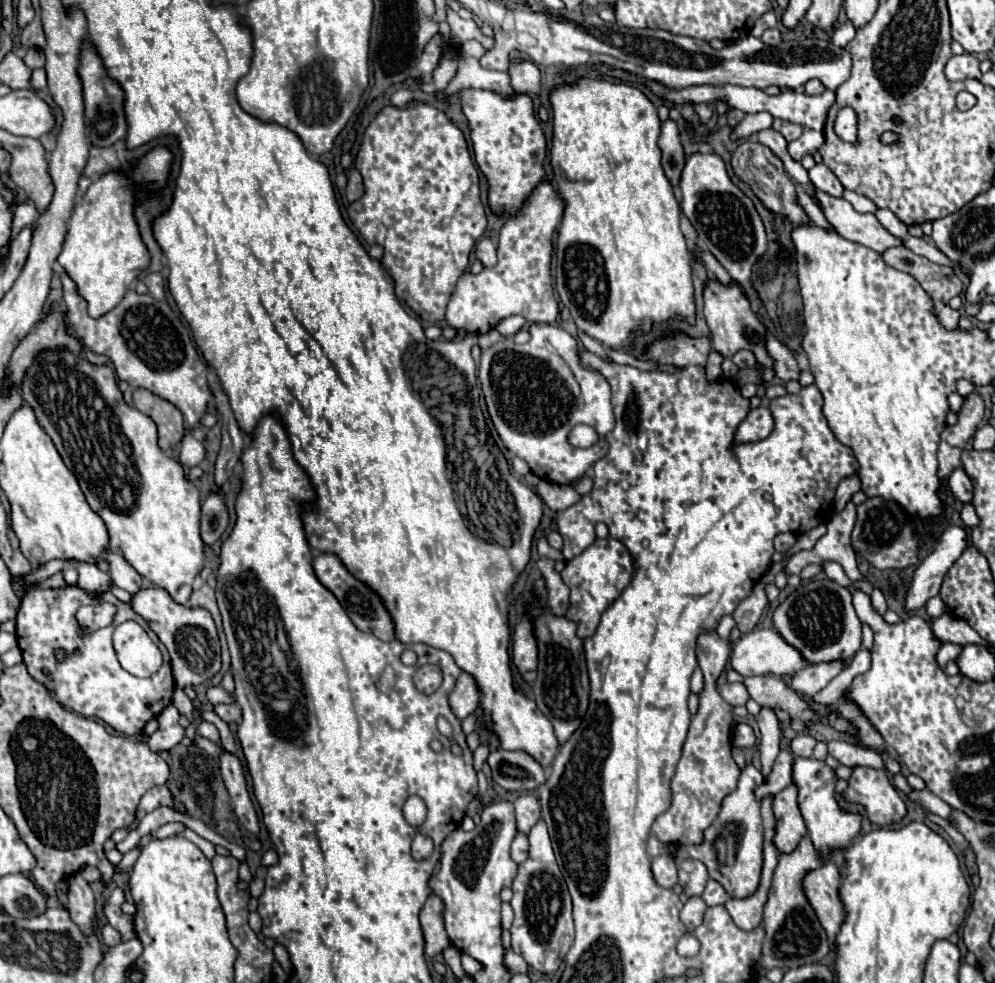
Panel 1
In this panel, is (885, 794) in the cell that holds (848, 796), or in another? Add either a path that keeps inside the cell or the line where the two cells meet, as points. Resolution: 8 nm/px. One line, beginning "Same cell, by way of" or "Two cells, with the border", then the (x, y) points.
Same cell, by way of (876, 799)

